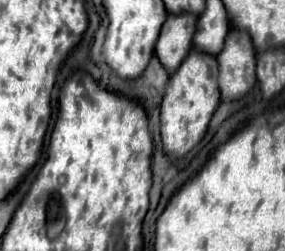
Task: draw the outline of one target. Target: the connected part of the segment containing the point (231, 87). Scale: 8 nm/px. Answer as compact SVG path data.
M228 31L224 49L218 55L218 65L222 99L238 99L250 91L250 87L256 83L256 49L246 31Z

